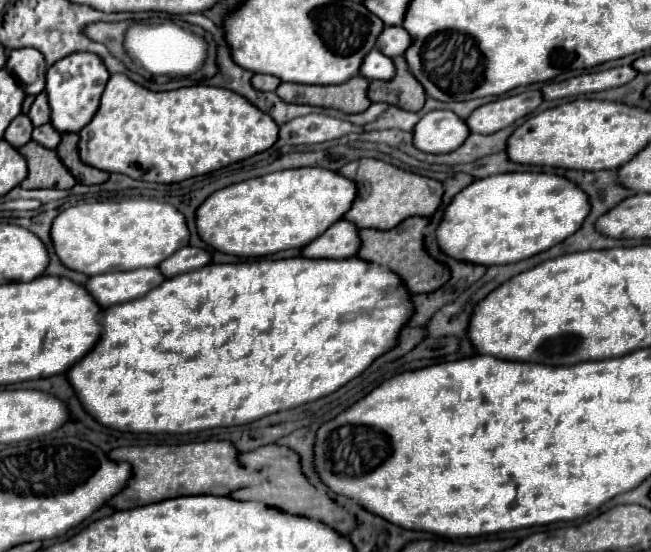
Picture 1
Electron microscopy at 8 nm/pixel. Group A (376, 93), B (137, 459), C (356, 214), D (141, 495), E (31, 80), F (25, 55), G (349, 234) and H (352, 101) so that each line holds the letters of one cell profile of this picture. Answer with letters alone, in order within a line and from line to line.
A
B D
C
E F
G
H

